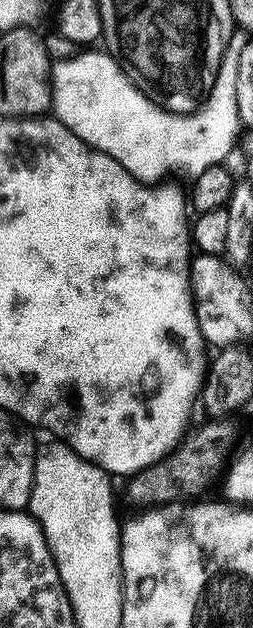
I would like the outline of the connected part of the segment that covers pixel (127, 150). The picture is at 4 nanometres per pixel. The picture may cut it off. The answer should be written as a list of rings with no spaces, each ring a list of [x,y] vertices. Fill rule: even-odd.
[[[93,51],[80,52],[76,57],[52,66],[52,112],[56,120],[79,135],[79,139],[111,155],[132,177],[155,183],[164,178],[161,176],[172,165],[219,165],[235,149],[234,142],[232,145],[225,141],[225,129],[217,122],[225,117],[223,106],[212,109],[205,103],[196,113],[171,113],[136,89],[133,80],[108,52],[89,52]]]

